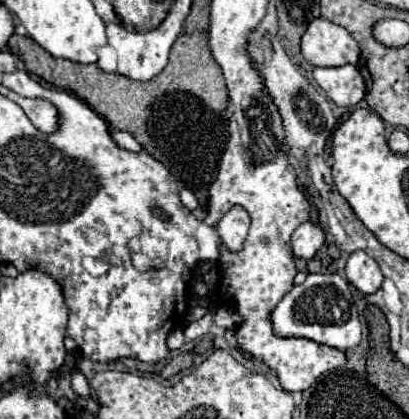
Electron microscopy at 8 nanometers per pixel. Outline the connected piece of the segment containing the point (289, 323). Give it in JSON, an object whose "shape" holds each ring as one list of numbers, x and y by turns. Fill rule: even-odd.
{"shape":[[307,274,303,284,297,284,271,314,277,336,303,336,319,344,339,350,349,350,361,340,361,322,349,282,339,274]]}

